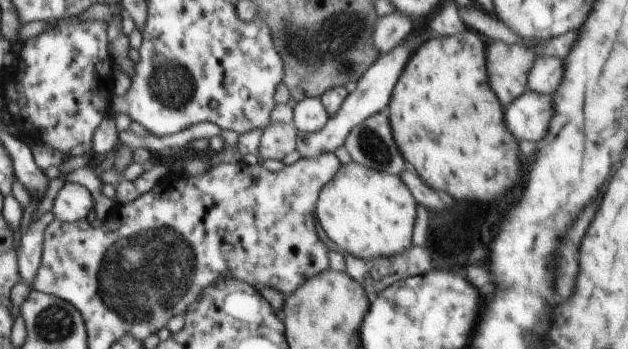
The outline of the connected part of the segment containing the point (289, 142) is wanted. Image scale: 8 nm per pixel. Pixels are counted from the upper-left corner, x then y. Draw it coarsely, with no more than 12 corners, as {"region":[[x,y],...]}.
{"region":[[272,122],[263,130],[259,152],[281,160],[296,149],[297,128]]}

